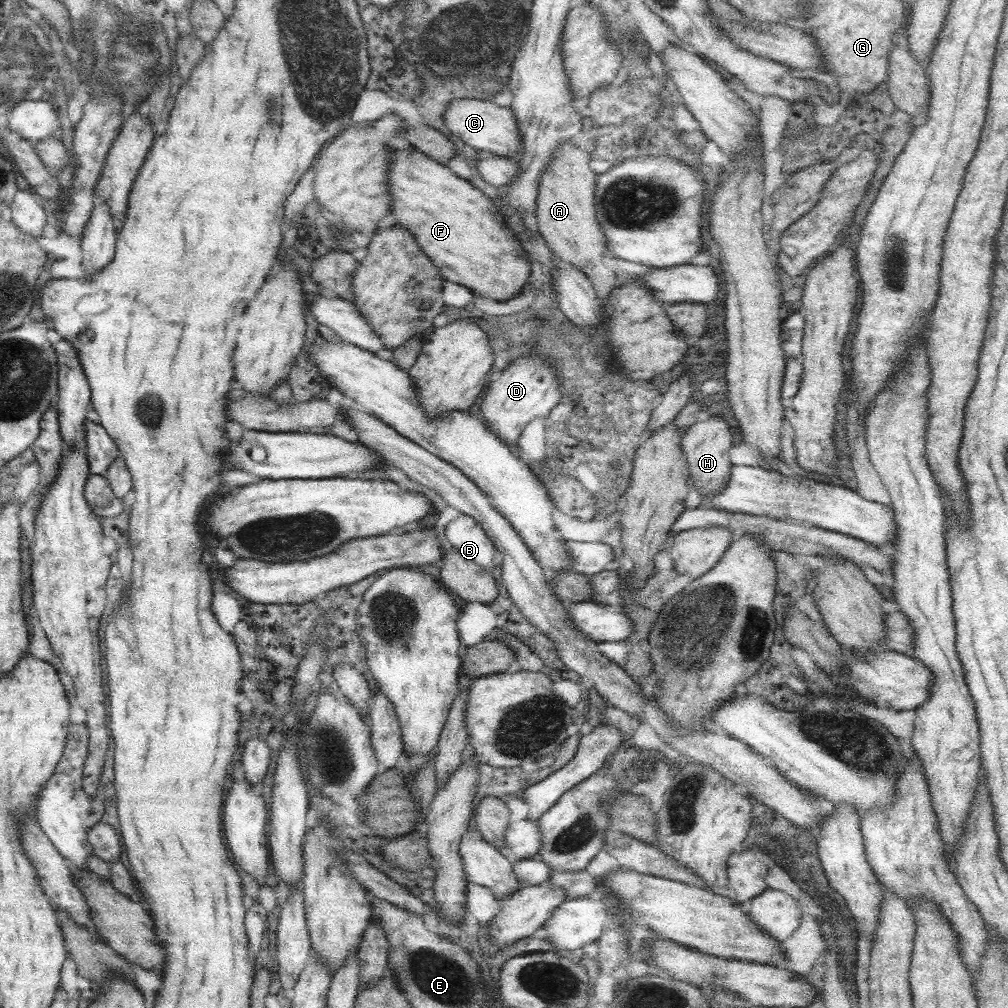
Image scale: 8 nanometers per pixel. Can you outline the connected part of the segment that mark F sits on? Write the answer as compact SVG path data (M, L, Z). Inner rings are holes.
M405 125L400 136L403 137L414 150L394 150L390 152L391 164L389 164L388 167L386 186L388 186L387 194L390 200L390 212L395 216L395 225L402 226L407 232L410 232L411 238L415 239L419 250L431 261L431 264L435 265L435 268L437 268L444 280L455 282L456 285L465 286L465 288L469 288L481 298L507 301L513 298L513 296L517 296L519 289L521 289L525 283L531 281L528 258L519 246L518 237L513 231L506 228L504 213L496 206L494 201L491 201L485 193L475 188L469 180L457 177L455 173L451 173L447 167L443 166L443 164L447 163L455 156L455 153L458 152L457 147L446 136L443 136L440 132L437 132L437 130L427 125Z

